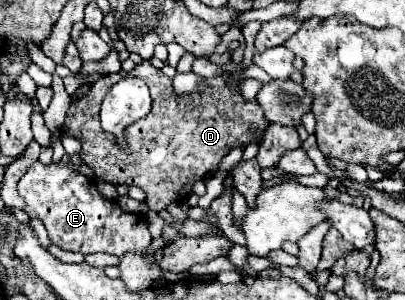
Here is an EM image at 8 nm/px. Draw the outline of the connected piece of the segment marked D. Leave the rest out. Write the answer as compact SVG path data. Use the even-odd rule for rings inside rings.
M230 58L230 62L222 66L224 74L206 80L206 88L200 88L200 92L194 94L178 96L172 88L172 80L164 76L162 70L156 70L149 60L143 60L127 76L137 77L148 86L152 110L146 114L146 118L136 120L124 130L128 148L118 146L116 138L104 132L98 120L102 101L111 87L123 78L121 73L100 77L86 96L74 100L68 108L62 132L82 142L80 158L94 170L96 178L114 186L138 186L146 194L146 206L160 212L168 204L178 202L178 196L188 196L196 180L216 172L222 158L234 146L246 148L250 142L254 142L256 136L252 130L264 132L268 128L270 122L264 118L258 102L244 100L238 90L240 66L242 64L236 64Z

